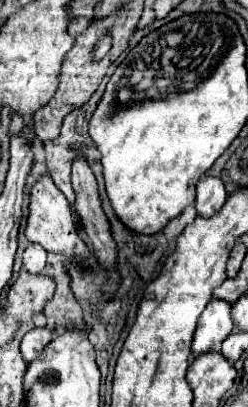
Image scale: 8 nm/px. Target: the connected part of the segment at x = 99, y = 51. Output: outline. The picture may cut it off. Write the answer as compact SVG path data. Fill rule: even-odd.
M105 34L105 36L95 44L95 48L93 48L93 52L91 52L91 60L93 60L93 62L101 60L101 58L107 54L109 48L111 48L111 36Z

